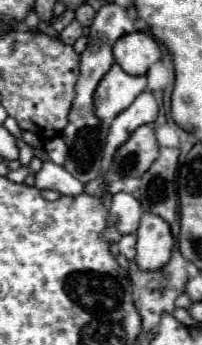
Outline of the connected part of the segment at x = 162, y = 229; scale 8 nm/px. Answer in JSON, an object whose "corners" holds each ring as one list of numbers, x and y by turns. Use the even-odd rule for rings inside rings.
{"corners":[[144,213,136,237,136,263,140,269,154,271,168,263,170,251,174,247,174,237,170,233,170,225,164,219,152,213]]}

